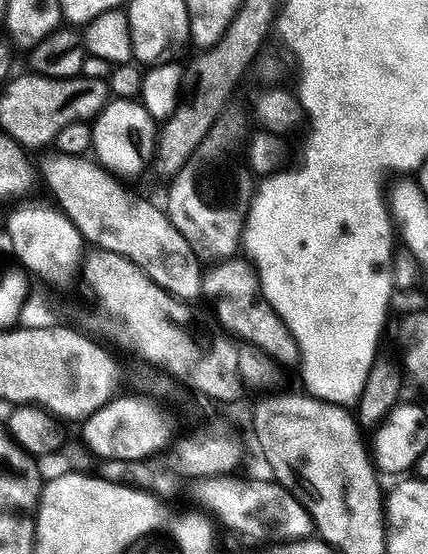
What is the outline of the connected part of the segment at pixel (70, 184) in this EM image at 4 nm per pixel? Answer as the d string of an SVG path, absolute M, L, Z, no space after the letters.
M52 154L46 156L41 165L38 165L39 174L44 177L44 181L47 187L50 189L51 193L54 195L55 204L59 207L59 210L62 210L66 216L72 221L74 225L77 227L77 231L80 232L82 235L83 240L98 248L99 250L120 253L121 256L124 256L126 259L130 259L133 261L136 266L141 268L144 273L147 273L148 277L152 278L152 281L156 282L156 285L160 285L162 289L168 292L172 296L176 296L178 299L182 300L183 302L194 303L195 300L201 298L202 295L202 277L204 274L203 267L201 260L197 257L195 248L193 244L189 243L189 241L184 238L184 236L180 233L178 229L174 225L172 225L169 216L165 212L165 210L158 204L158 206L154 205L152 202L142 198L136 197L134 194L126 191L125 187L121 184L123 183L116 175L112 174L111 172L107 171L101 164L98 164L95 160L88 161L89 158L85 156L78 156L78 155L68 155L68 154Z

